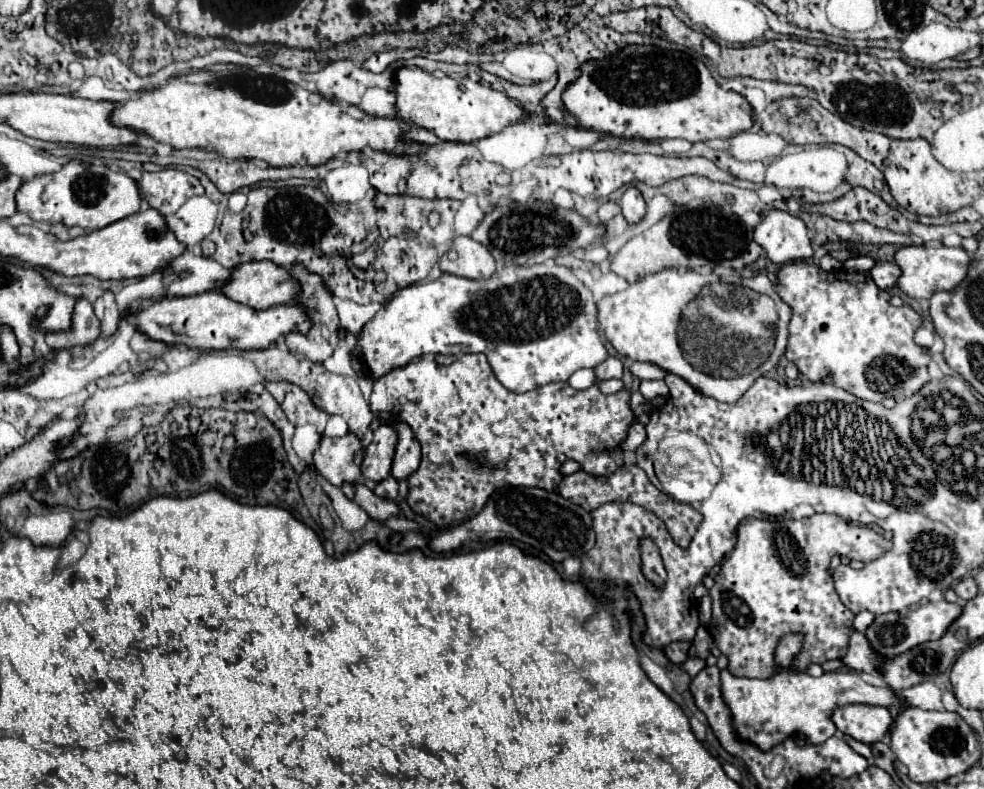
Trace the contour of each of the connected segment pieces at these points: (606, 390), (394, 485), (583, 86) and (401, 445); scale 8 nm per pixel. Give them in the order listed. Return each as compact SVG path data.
M618 379L599 381L598 386L602 393L606 395L616 393L624 388L622 380Z
M388 477L380 483L376 483L376 489L374 493L378 497L384 497L384 499L396 499L398 497L398 481L394 477Z
M630 45L610 59L584 63L582 75L564 91L562 101L570 115L580 121L580 127L620 139L640 137L648 141L660 137L680 137L698 143L708 139L728 139L752 127L752 107L746 97L720 89L700 59L678 51L662 51L652 45Z
M396 423L394 425L398 433L398 445L396 445L396 455L392 463L392 475L402 481L408 479L420 463L420 443L416 441L412 429L406 423Z

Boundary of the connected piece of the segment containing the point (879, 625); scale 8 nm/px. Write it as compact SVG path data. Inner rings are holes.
M948 601L924 603L916 611L910 611L906 615L884 613L874 619L874 623L866 631L866 637L870 639L870 645L874 647L874 651L878 651L880 655L886 655L886 657L894 657L896 653L908 651L924 641L940 639L952 625L952 621L956 621L960 617L960 613L962 613L962 607L958 603L948 603Z

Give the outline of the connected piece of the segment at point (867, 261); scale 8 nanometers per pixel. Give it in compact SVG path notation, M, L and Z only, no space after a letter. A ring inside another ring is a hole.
M856 257L856 259L848 259L844 261L844 267L848 271L870 271L876 265L876 261L872 257Z

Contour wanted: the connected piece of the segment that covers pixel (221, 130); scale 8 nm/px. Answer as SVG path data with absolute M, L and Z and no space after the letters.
M254 69L236 71L200 71L170 79L166 85L152 91L144 91L138 99L126 99L116 103L110 123L116 127L128 127L144 133L158 143L166 143L172 149L204 149L218 153L226 159L260 159L270 167L292 167L292 165L322 165L342 151L362 151L364 147L390 153L396 147L408 145L404 129L410 127L402 119L380 119L366 115L354 105L332 103L322 99L318 93L310 93L300 85L286 83L282 79L270 79Z

